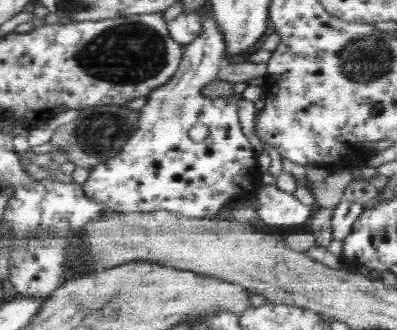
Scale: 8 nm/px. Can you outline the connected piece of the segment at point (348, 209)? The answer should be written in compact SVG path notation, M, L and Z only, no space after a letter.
M342 199L340 204L334 208L331 218L333 242L328 246L330 252L338 252L343 249L344 240L351 235L352 227L360 215L363 215L364 205L349 202Z

